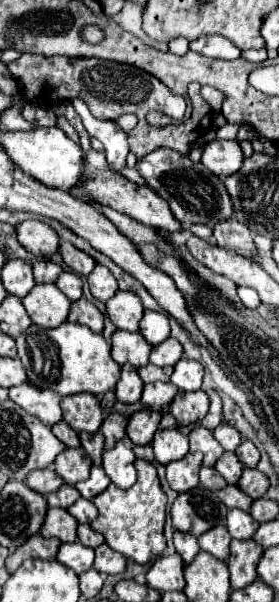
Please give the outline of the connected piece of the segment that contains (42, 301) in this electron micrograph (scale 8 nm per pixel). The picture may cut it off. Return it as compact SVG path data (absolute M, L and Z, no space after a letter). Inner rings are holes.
M37 284L31 294L23 298L23 304L33 320L33 324L43 328L55 328L61 326L67 320L69 314L69 298L55 286L43 286Z

